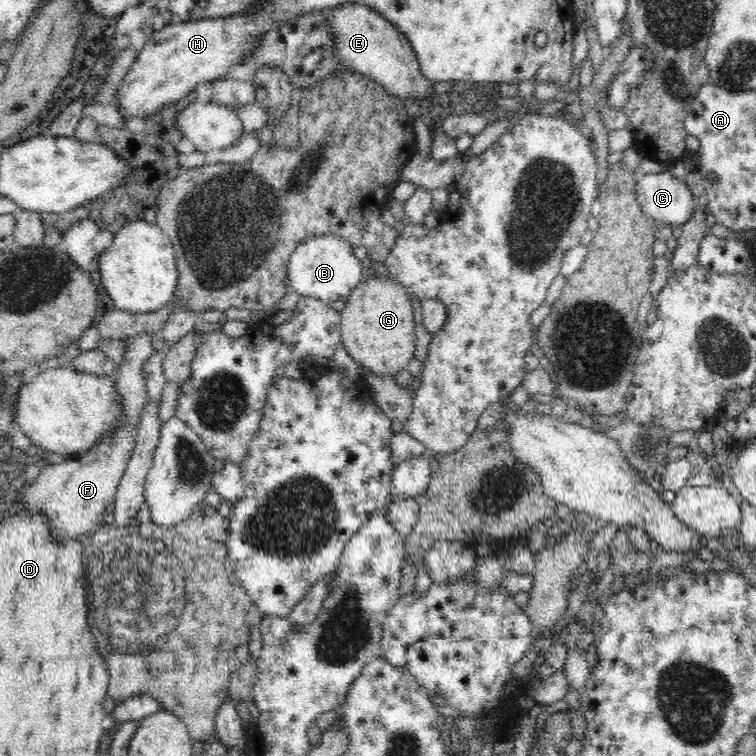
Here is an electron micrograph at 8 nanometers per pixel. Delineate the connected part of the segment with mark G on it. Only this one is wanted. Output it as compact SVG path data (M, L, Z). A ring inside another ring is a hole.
M376 277L368 278L352 290L348 302L341 312L341 344L347 350L353 360L359 366L365 366L371 373L378 376L392 376L400 370L404 370L410 360L414 358L416 346L415 311L411 303L411 294L407 288L392 281L392 278L380 279Z

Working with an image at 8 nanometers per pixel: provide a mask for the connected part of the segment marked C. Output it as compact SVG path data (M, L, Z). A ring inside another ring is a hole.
M668 170L639 175L635 198L643 213L651 217L654 224L686 224L698 207L685 181Z

